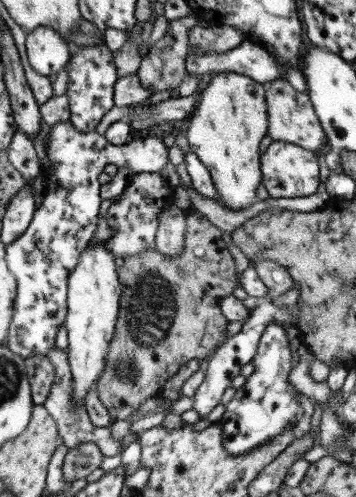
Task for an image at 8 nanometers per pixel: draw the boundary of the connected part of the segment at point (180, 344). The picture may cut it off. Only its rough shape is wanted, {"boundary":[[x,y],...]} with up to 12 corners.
{"boundary":[[187,211],[184,253],[120,262],[95,383],[128,419],[227,341],[239,284],[221,229]]}

